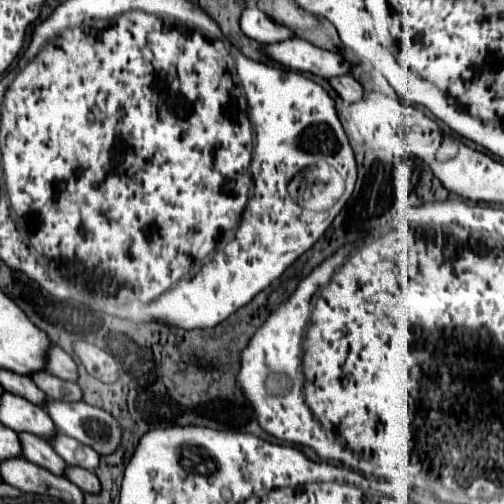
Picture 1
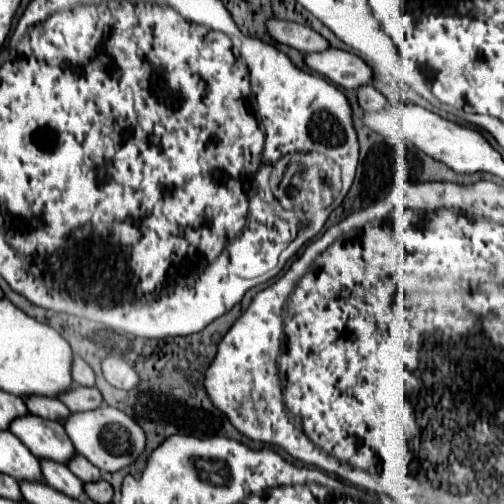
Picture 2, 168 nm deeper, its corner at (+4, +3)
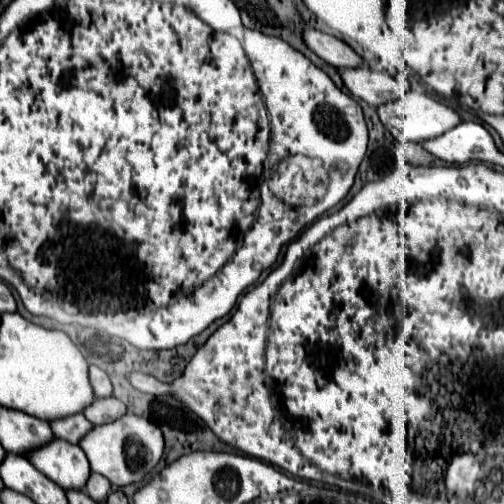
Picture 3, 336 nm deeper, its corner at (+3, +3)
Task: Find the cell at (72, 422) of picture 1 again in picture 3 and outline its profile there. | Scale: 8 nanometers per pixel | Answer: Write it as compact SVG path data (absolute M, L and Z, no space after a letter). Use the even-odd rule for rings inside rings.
M125 414L113 424L95 426L79 446L91 464L91 472L103 474L113 486L125 486L141 482L155 468L163 454L163 434L153 422L135 414Z

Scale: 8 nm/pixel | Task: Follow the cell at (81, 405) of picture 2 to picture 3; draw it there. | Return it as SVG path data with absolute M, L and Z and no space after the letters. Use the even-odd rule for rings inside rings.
M113 396L109 398L95 398L93 404L89 404L89 408L85 408L83 416L91 422L91 424L105 424L105 422L113 422L117 418L121 418L127 412L125 404Z

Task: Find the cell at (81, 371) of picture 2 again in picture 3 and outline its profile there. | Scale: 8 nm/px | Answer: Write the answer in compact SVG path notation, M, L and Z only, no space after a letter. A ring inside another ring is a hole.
M89 366L89 380L91 380L91 386L93 386L95 396L101 396L101 398L111 396L111 392L113 392L111 382L109 382L107 374L105 374L101 368L97 368L97 366Z

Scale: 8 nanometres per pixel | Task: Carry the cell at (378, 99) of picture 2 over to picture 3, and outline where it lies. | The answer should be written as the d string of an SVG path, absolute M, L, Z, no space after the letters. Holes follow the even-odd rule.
M415 92L415 100L407 100L407 98L401 98L401 100L395 100L395 102L389 102L389 104L381 104L381 108L377 108L377 114L383 122L383 126L391 132L395 132L393 136L399 140L399 142L421 142L425 138L433 138L433 136L439 136L443 132L447 132L449 128L453 128L455 124L461 122L459 114L437 102L435 98L431 96L425 96L425 94L419 94Z

